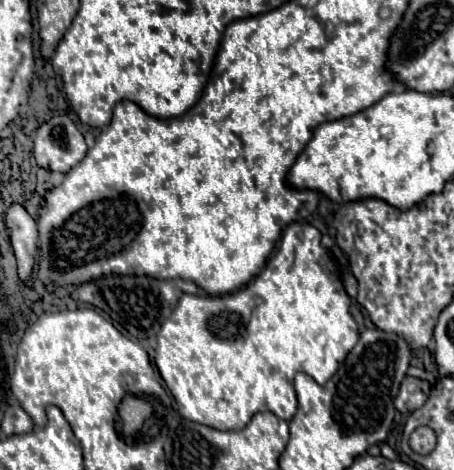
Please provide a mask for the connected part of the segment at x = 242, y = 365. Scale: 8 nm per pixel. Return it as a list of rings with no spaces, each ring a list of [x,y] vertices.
[[[294,222],[284,230],[278,250],[249,286],[232,294],[184,294],[180,298],[174,314],[162,324],[158,334],[156,364],[186,420],[200,422],[216,430],[242,430],[256,412],[264,410],[274,412],[282,420],[292,420],[298,410],[294,374],[306,372],[322,384],[334,376],[356,344],[358,324],[350,314],[350,296],[342,286],[338,268],[330,252],[322,248],[320,236],[322,234],[314,226]]]

